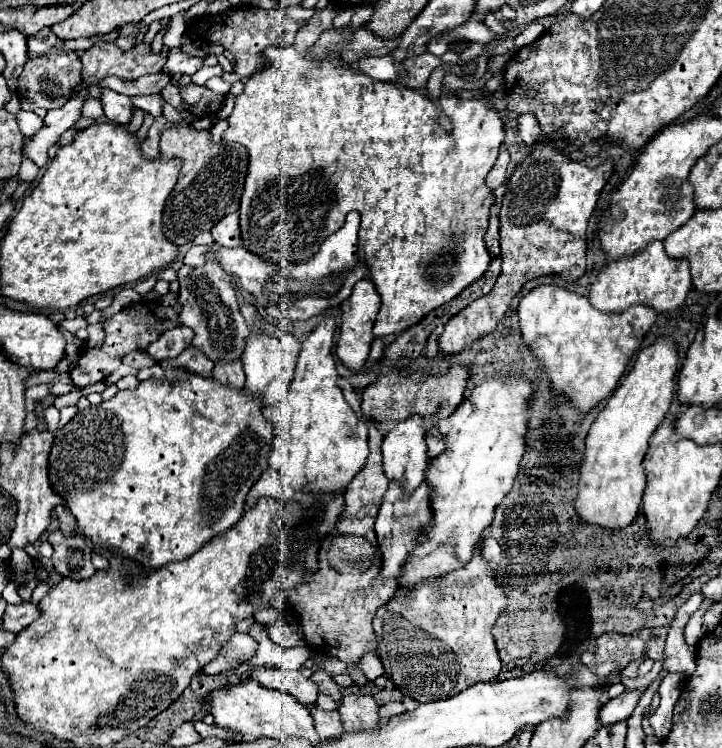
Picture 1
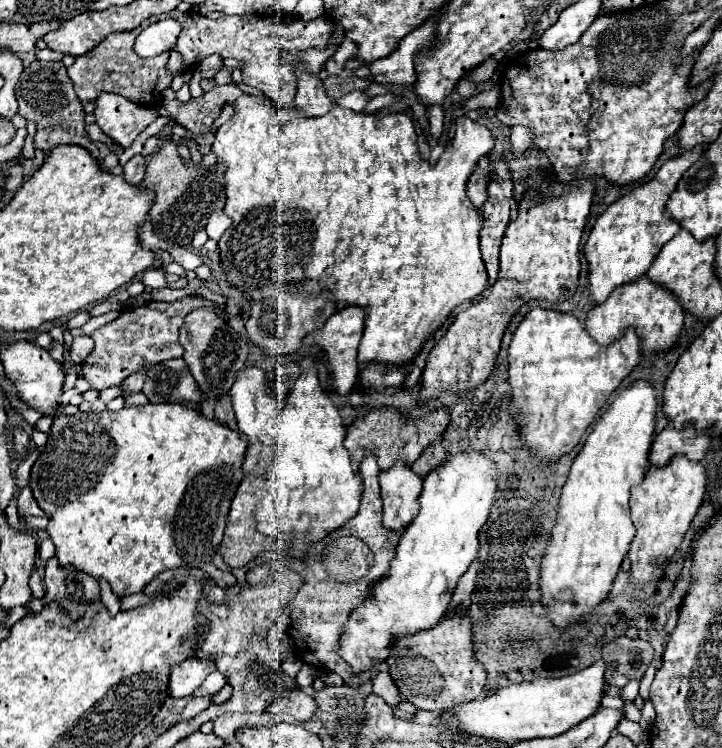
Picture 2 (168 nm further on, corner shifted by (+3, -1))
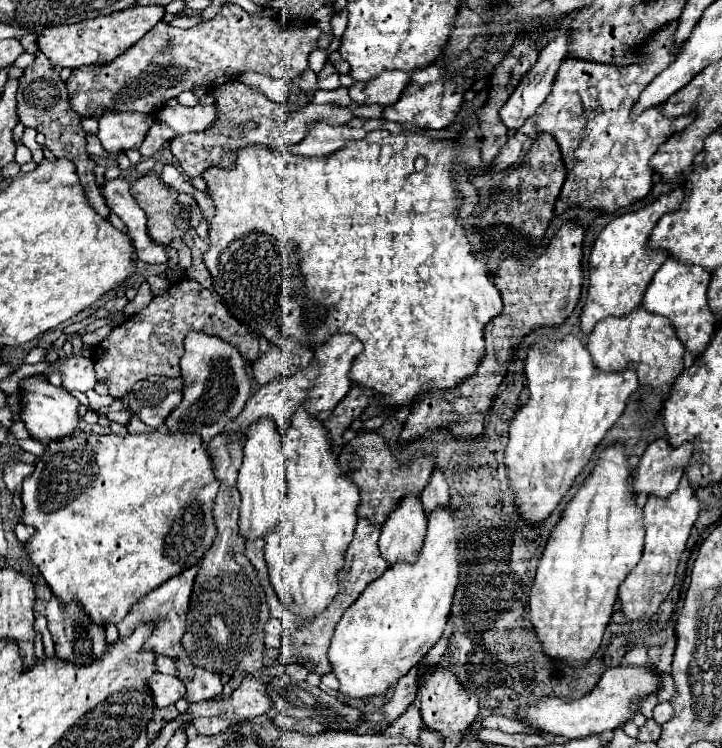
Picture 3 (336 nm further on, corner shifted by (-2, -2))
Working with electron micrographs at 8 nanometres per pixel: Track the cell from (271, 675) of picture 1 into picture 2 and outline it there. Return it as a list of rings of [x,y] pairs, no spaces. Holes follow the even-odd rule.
[[[296,688],[296,692],[284,692],[280,700],[270,704],[268,710],[272,714],[290,714],[298,722],[304,722],[316,712],[316,700],[302,688]]]

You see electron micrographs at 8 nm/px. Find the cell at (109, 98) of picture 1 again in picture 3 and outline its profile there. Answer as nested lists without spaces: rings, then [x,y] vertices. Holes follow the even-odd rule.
[[[107,111],[99,119],[99,141],[105,151],[119,153],[127,149],[139,149],[145,133],[153,125],[153,117],[145,113],[111,113]]]

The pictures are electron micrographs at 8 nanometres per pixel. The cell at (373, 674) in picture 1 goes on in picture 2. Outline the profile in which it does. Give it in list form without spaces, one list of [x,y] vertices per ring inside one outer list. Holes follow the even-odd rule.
[[[380,672],[378,676],[374,676],[374,678],[372,678],[372,684],[374,684],[374,688],[372,688],[374,694],[382,696],[392,708],[402,700],[400,694],[398,694],[398,690],[394,688],[394,682],[390,680],[388,672]]]

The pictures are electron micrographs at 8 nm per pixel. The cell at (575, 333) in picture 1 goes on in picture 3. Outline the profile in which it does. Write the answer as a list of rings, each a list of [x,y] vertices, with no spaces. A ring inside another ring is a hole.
[[[573,335],[561,341],[539,341],[529,349],[527,363],[527,389],[529,401],[517,411],[511,427],[509,427],[509,445],[505,449],[505,465],[509,489],[515,495],[517,515],[529,525],[543,523],[553,509],[563,501],[577,475],[583,471],[585,463],[589,463],[593,449],[603,441],[613,423],[621,417],[627,399],[637,391],[637,373],[603,373],[593,367],[589,351],[581,345],[581,341]]]

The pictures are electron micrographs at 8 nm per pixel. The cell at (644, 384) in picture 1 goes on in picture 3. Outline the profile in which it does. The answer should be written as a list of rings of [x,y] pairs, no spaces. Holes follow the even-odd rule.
[[[621,445],[607,447],[597,461],[591,477],[577,495],[569,501],[561,521],[557,523],[545,553],[537,567],[537,577],[531,587],[531,623],[541,641],[541,649],[547,657],[563,661],[571,667],[583,667],[599,649],[605,627],[611,619],[613,605],[617,601],[617,589],[627,579],[629,571],[637,565],[643,553],[643,529],[641,529],[641,505],[629,493],[627,459]]]

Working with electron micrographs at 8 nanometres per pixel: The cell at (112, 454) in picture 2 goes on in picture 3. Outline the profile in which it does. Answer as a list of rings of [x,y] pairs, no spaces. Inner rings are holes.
[[[77,431],[77,435],[67,437],[65,441],[49,443],[45,453],[35,463],[35,471],[29,477],[23,479],[23,489],[21,489],[23,519],[21,519],[21,523],[31,525],[35,529],[33,537],[25,543],[25,549],[29,553],[29,561],[39,569],[39,573],[43,575],[51,593],[55,597],[59,597],[59,601],[63,605],[75,601],[79,607],[83,607],[89,621],[99,625],[99,627],[105,627],[109,623],[117,625],[129,613],[129,609],[137,603],[139,597],[157,589],[169,577],[175,577],[183,569],[201,563],[205,551],[211,547],[213,537],[215,537],[213,501],[215,501],[217,491],[219,491],[219,481],[215,479],[211,457],[207,453],[205,443],[197,435],[187,435],[187,433],[173,433],[171,435],[171,433],[155,431],[155,433],[119,437],[119,435],[113,435],[113,433],[111,435],[87,435],[87,433]]]

